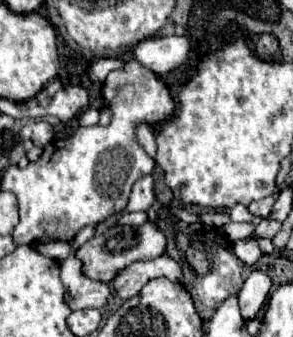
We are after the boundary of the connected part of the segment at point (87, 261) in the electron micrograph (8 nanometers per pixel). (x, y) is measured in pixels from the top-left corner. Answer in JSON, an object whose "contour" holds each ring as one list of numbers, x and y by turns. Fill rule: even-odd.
{"contour":[[147,222,143,226,117,226,105,234,97,234,89,242,85,242,81,248,77,248,75,256,77,256,77,260,81,260,83,274,87,278,99,280,99,282,111,282,111,278,117,274,117,270,121,270,137,260,157,258,163,252,165,252,163,232,159,232,153,222]]}

